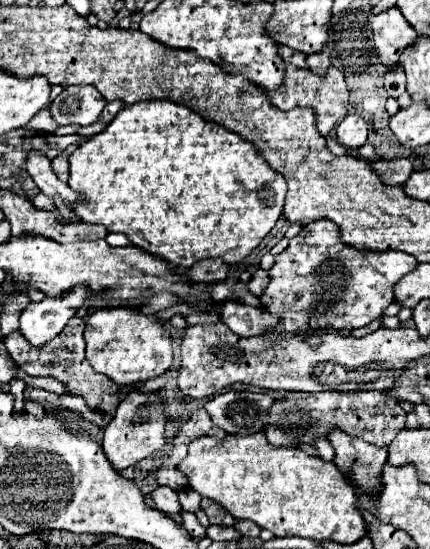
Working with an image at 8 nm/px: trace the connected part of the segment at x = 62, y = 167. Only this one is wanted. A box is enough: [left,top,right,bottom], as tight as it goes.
[52,145,76,181]

